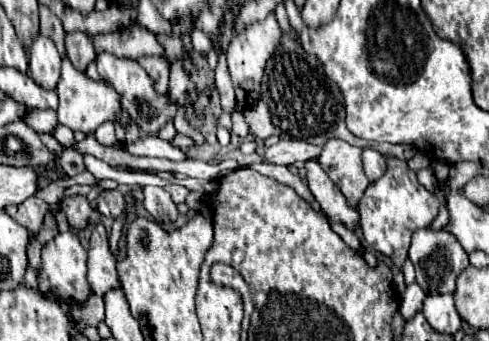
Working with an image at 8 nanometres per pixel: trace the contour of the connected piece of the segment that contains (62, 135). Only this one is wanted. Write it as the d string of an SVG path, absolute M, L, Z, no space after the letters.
M58 125L56 129L54 129L54 137L62 143L62 145L74 145L76 141L74 141L74 133L68 129L68 127L64 127L64 125Z

